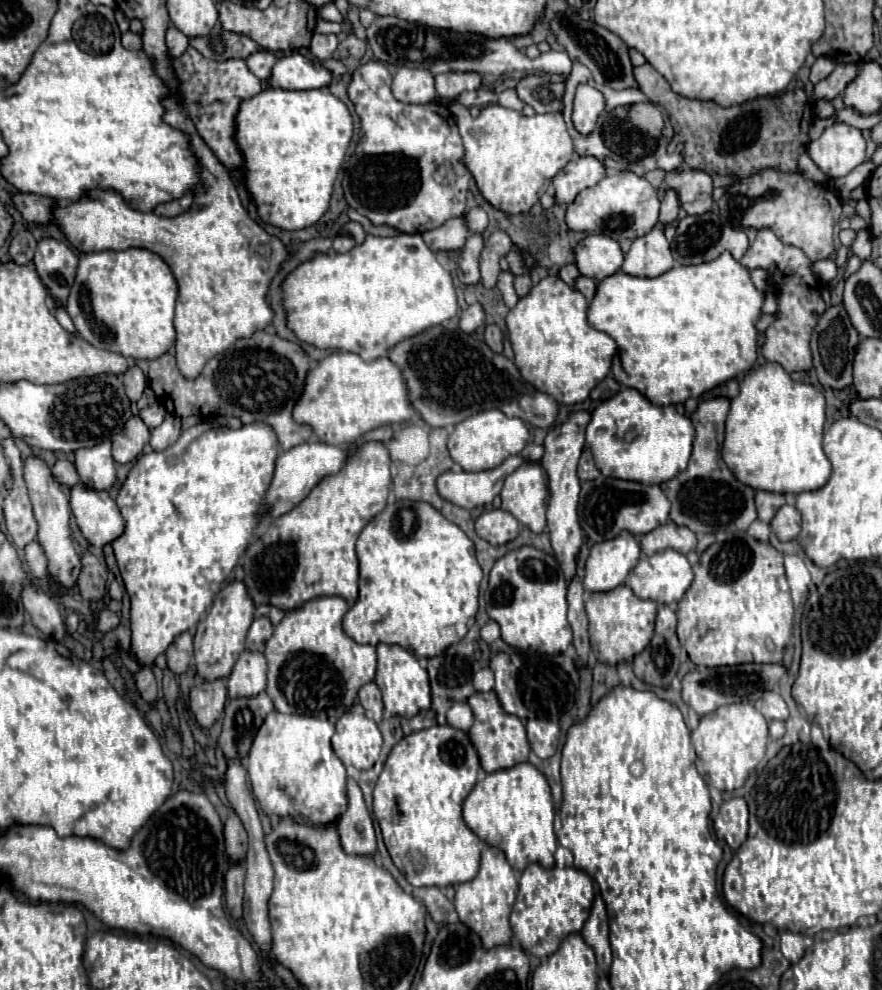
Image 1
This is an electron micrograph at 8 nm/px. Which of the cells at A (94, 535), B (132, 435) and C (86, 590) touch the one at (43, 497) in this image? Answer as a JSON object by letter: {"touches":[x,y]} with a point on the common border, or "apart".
{"A":{"touches":[68,503]},"B":"apart","C":{"touches":[80,569]}}

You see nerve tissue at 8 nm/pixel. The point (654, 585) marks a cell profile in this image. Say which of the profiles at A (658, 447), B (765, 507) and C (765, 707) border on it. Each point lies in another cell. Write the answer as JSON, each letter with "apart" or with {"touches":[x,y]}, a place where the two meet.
{"A":"apart","B":"apart","C":"apart"}

